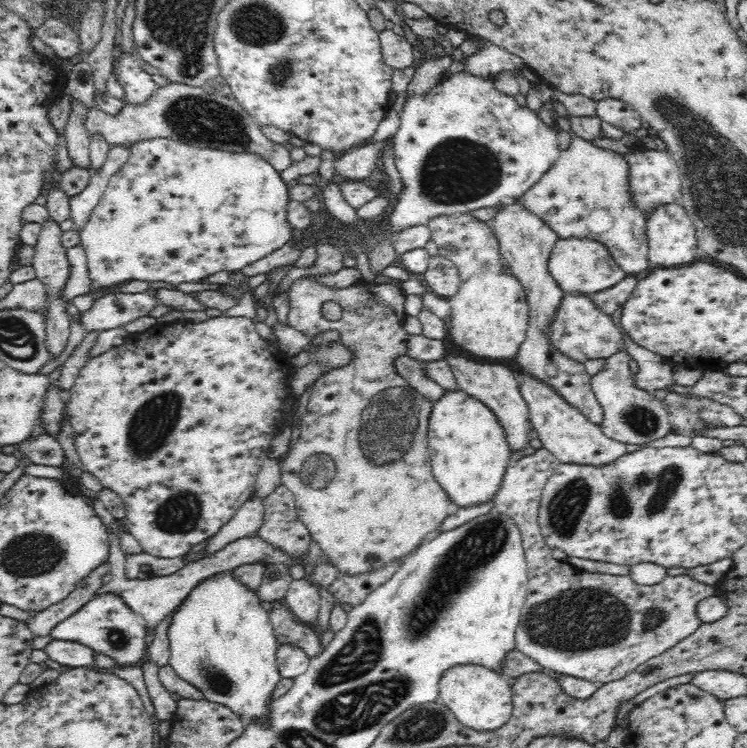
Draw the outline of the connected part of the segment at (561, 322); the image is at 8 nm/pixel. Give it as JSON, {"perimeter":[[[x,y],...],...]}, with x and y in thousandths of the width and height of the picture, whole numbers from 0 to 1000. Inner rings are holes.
{"perimeter":[[[779,390],[756,393],[746,412],[734,453],[755,475],[778,487],[788,480],[811,480],[837,468],[838,451],[815,420],[809,420]]]}

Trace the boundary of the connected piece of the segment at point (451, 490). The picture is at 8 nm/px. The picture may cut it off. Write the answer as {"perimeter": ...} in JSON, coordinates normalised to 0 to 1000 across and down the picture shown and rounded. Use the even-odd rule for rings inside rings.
{"perimeter":[[[600,523],[578,539],[573,559],[574,626],[584,644],[605,666],[608,679],[656,671],[671,648],[680,612],[688,607],[664,555],[617,523]]]}

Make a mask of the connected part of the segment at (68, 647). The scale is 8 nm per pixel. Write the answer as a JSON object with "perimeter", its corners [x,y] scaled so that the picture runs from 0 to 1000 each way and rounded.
{"perimeter":[[[70,856],[60,866],[67,882],[91,892],[123,892],[127,870],[100,857]]]}

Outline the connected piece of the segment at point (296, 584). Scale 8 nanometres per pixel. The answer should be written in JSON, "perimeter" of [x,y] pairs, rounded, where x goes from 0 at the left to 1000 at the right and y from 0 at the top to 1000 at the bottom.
{"perimeter":[[[391,774],[387,778],[380,803],[408,838],[422,840],[424,837],[428,793],[418,778],[408,774]]]}

